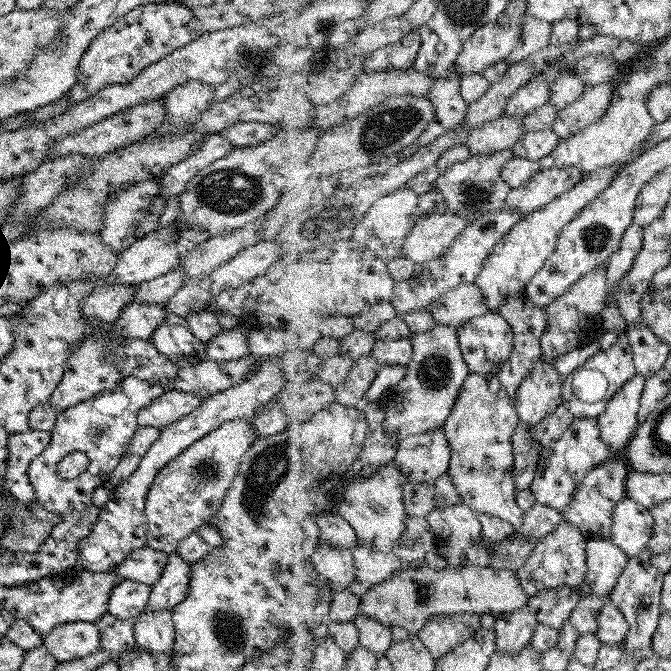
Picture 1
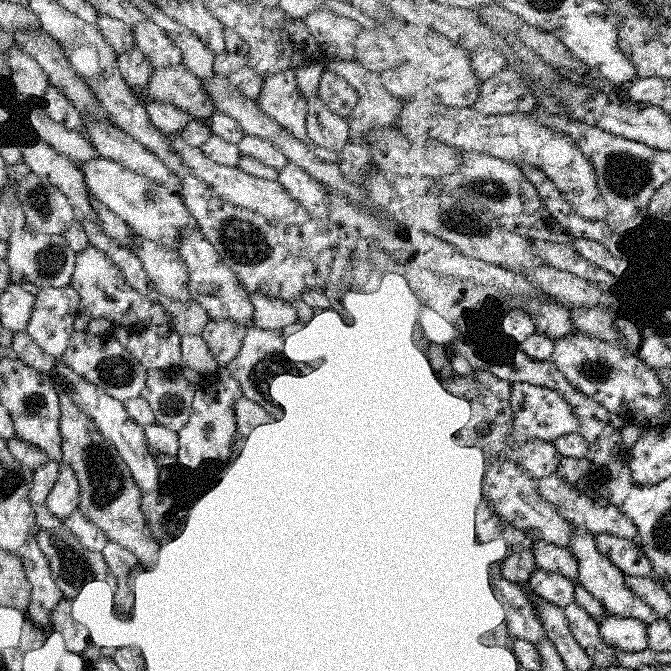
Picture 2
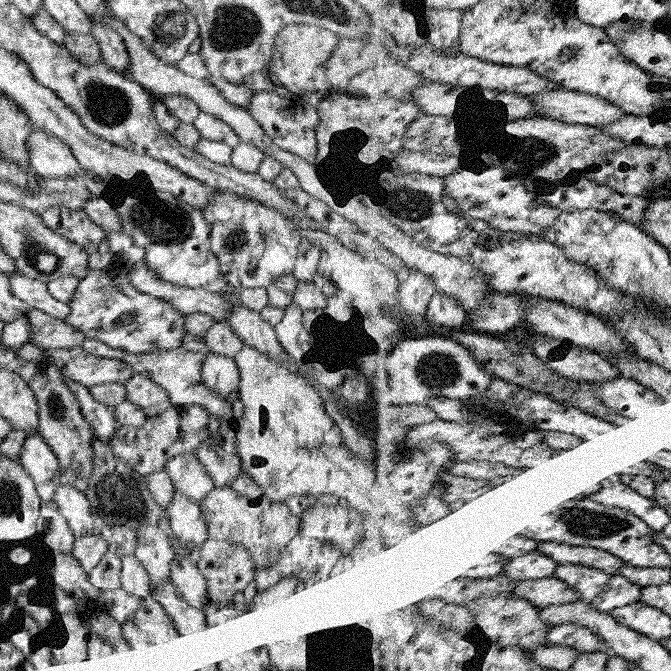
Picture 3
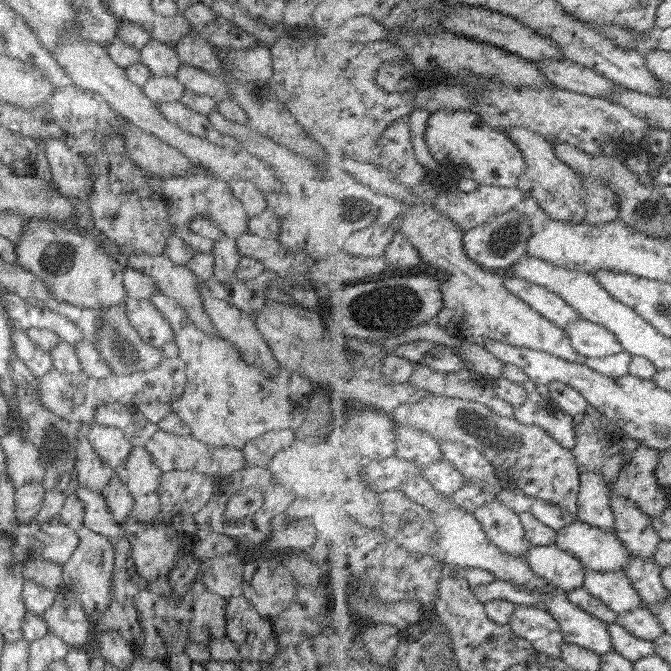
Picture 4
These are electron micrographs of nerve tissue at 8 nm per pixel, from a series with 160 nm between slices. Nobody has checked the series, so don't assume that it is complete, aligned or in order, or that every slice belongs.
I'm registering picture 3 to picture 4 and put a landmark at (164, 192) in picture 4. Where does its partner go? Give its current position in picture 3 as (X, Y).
(236, 244)

